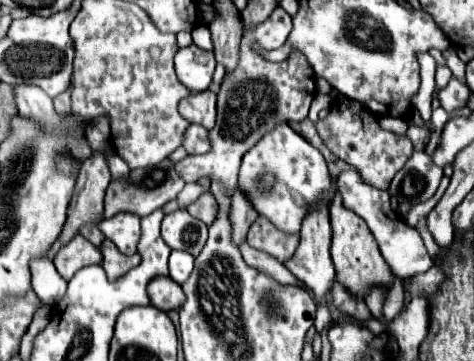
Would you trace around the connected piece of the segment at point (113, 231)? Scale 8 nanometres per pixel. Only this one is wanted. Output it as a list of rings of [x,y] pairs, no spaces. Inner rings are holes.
[[[116,214],[114,218],[106,218],[98,224],[106,238],[110,238],[118,250],[126,256],[136,252],[136,244],[140,240],[140,218],[134,214]]]

